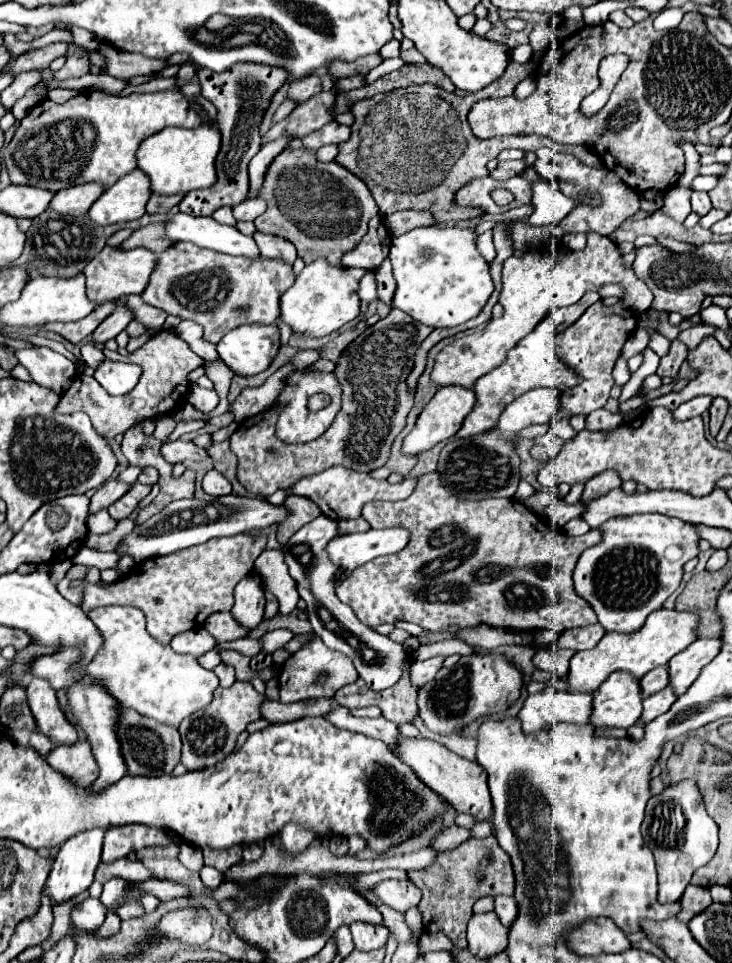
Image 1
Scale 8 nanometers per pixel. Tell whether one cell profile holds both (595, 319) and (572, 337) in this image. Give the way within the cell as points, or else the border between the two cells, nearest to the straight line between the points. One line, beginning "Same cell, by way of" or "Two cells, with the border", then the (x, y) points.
Same cell, by way of (582, 326)

